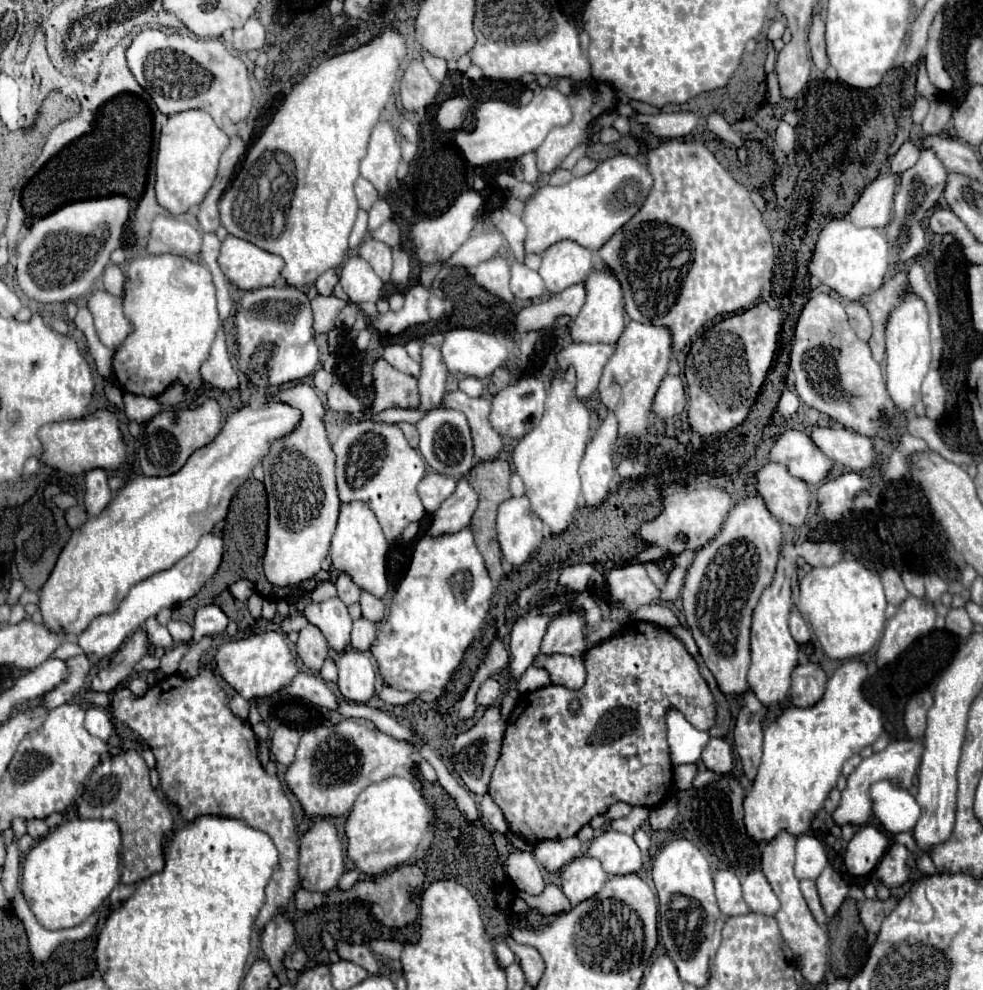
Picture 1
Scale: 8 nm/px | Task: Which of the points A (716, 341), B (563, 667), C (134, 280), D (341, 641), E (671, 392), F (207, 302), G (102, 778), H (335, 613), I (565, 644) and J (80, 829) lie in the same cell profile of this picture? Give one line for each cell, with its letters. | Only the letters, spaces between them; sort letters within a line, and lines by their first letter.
A
B
C F
D H
E
G
I
J

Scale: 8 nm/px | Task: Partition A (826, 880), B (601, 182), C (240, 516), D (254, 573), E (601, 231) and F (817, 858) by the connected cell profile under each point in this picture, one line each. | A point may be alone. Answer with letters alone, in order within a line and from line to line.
A
B E
C D
F

